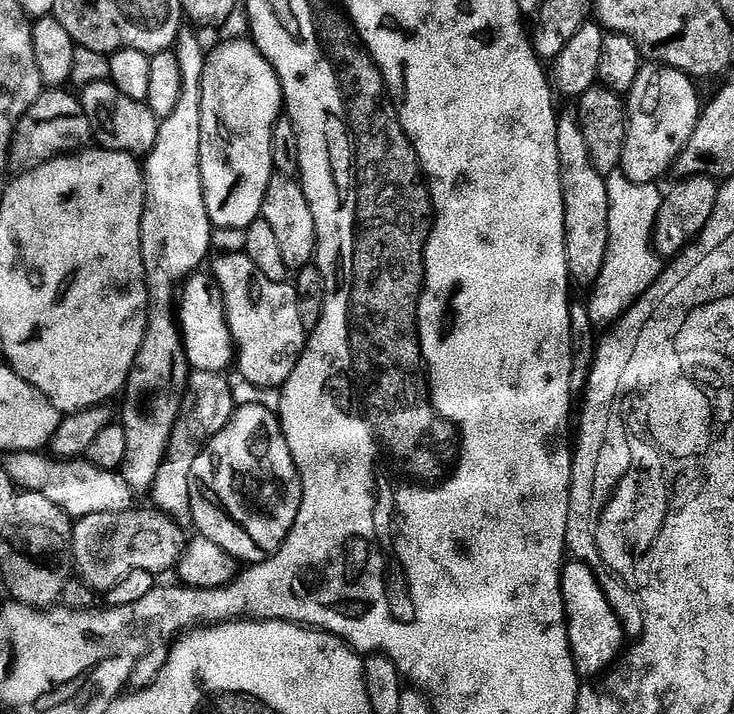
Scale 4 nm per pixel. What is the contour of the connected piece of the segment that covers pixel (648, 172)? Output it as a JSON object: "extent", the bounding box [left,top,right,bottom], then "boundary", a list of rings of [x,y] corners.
{"extent":[620,62,702,184],"boundary":[[[648,62],[641,67],[631,92],[626,96],[628,137],[620,159],[620,168],[626,178],[639,184],[656,184],[659,176],[673,171],[676,159],[690,142],[696,123],[700,121],[702,99],[695,86],[693,77],[665,64]]]}

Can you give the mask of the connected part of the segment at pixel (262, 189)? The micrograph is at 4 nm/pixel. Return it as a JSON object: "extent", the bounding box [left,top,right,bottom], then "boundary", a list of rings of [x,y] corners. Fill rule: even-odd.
{"extent":[200,39,285,230],"boundary":[[[251,39],[230,40],[207,53],[202,74],[200,169],[213,229],[246,230],[261,219],[274,169],[272,134],[285,107],[284,88],[272,63]]]}

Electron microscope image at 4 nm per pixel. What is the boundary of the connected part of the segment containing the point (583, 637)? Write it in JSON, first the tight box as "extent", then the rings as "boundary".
{"extent":[560,560,626,678],"boundary":[[[573,560],[565,563],[560,573],[560,589],[563,594],[564,612],[567,614],[568,641],[575,658],[576,671],[581,677],[594,678],[592,676],[607,671],[625,647],[626,637],[621,620],[614,614],[613,607],[605,598],[596,573],[584,563]]]}

